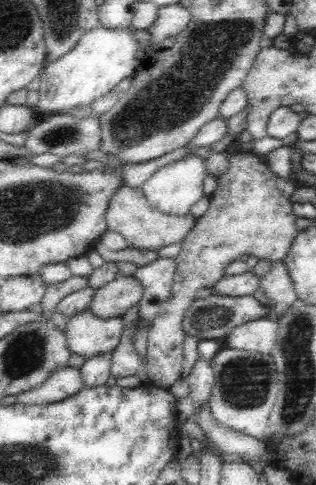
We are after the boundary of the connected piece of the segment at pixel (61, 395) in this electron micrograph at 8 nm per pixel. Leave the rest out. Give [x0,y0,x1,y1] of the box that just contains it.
[17,366,84,405]

